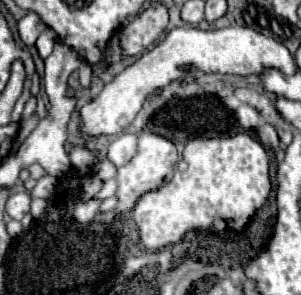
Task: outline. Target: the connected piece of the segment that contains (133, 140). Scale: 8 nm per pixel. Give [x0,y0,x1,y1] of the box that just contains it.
[107,132,137,166]

